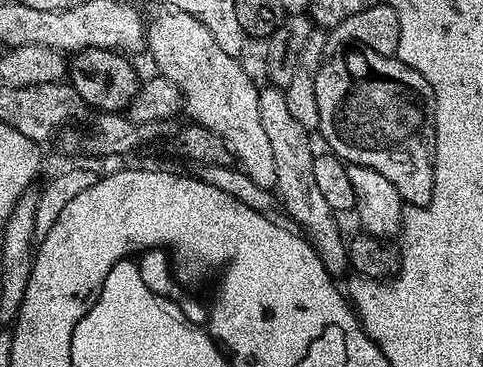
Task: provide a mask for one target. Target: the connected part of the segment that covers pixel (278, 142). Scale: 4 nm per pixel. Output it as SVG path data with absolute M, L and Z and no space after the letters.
M271 85L260 87L258 97L258 114L262 120L262 129L266 129L266 138L270 140L270 149L274 153L274 173L276 174L275 190L278 199L284 202L288 215L294 222L300 223L299 230L303 232L309 243L320 255L321 261L333 277L340 277L345 270L349 270L348 244L346 235L340 232L336 224L337 216L326 205L318 184L314 182L314 161L316 155L312 151L310 133L290 113L286 105L283 90Z

